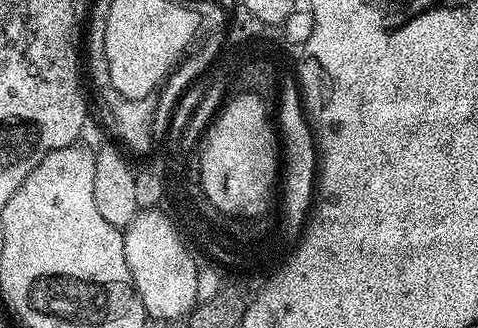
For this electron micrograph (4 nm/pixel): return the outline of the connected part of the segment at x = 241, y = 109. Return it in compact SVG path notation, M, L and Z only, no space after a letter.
M241 92L238 98L231 98L221 106L216 115L218 118L207 126L210 142L205 155L206 189L213 201L227 210L258 211L265 203L269 179L279 172L279 142L275 137L275 128L273 132L273 126L269 123L269 114L256 93Z

